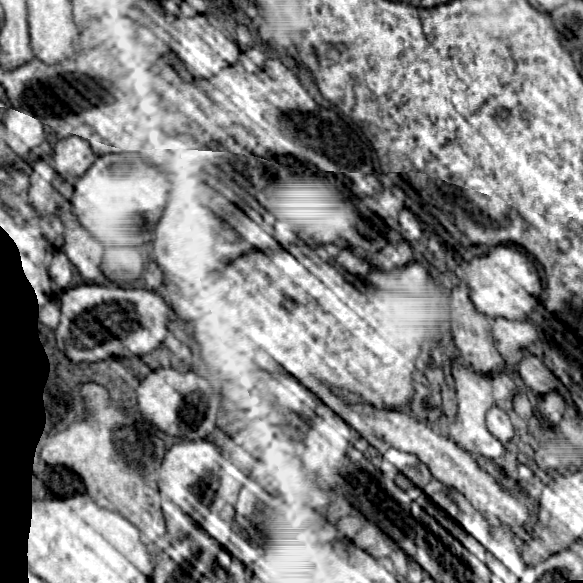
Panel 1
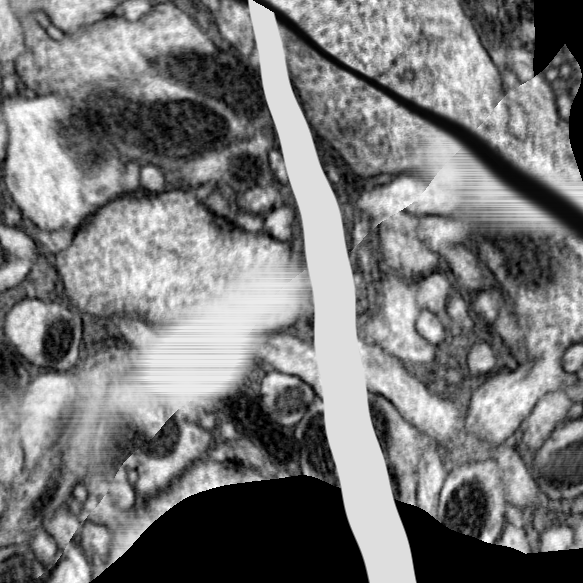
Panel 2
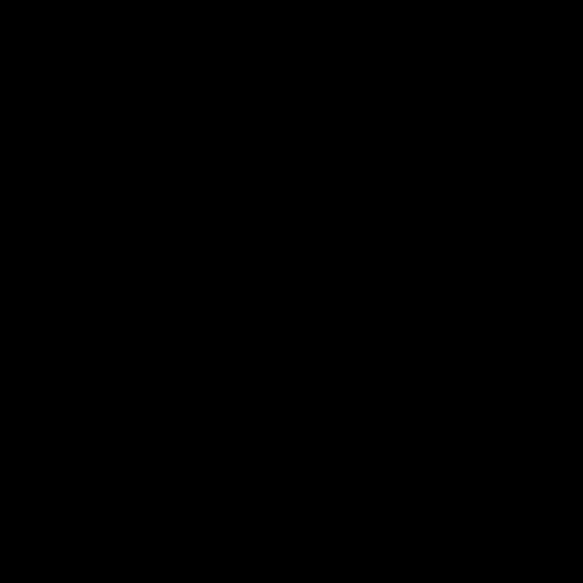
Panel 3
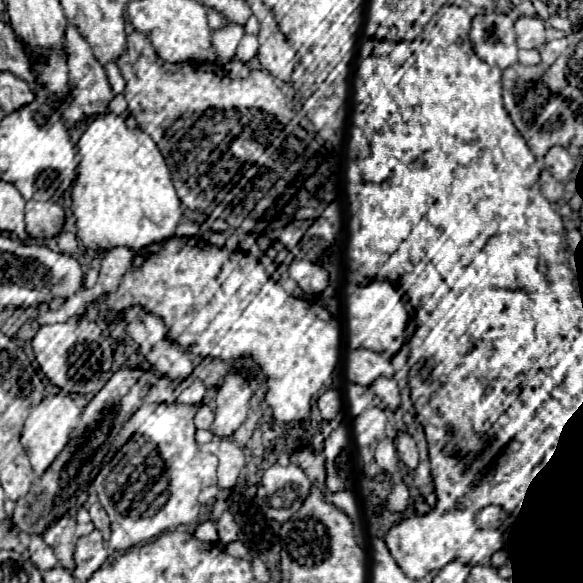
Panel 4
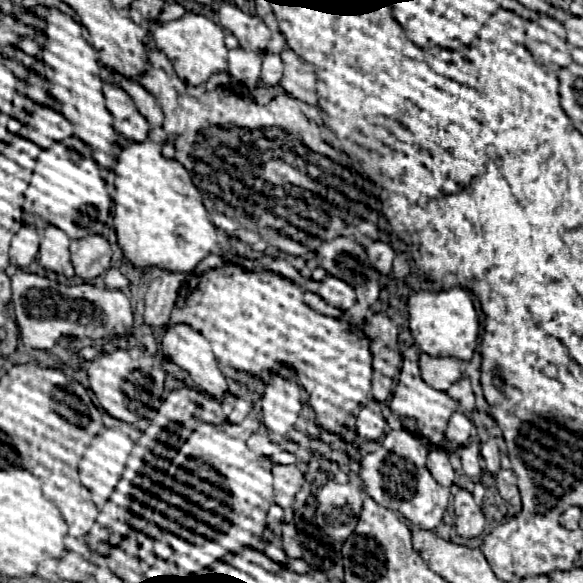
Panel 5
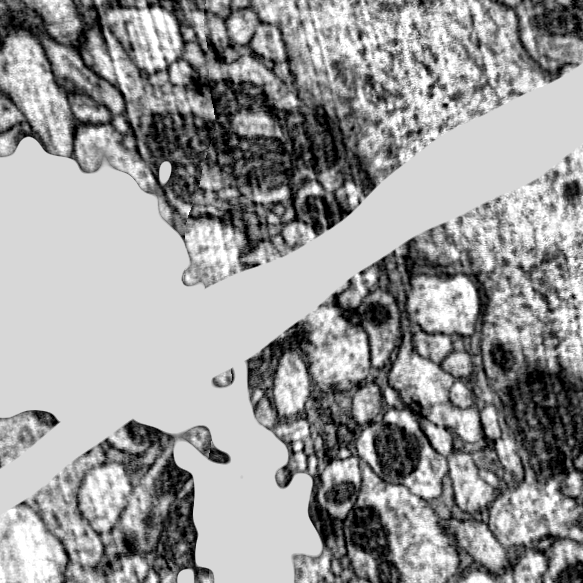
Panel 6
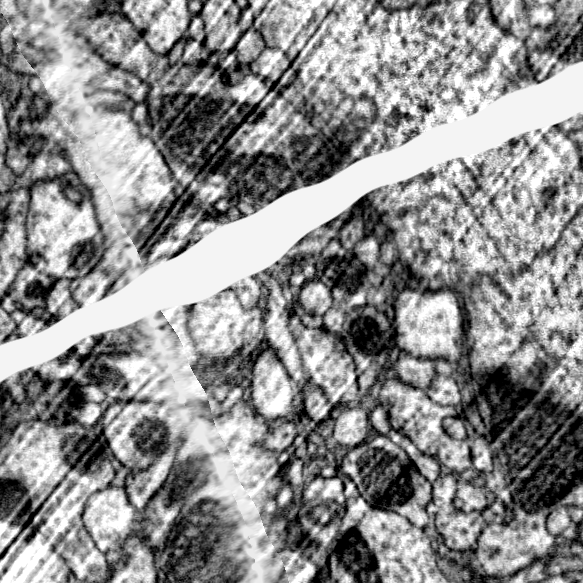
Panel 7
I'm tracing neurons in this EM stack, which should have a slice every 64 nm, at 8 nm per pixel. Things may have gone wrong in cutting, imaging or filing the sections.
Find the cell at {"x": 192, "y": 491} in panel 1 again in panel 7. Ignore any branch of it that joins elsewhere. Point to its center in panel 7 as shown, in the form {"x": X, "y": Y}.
{"x": 109, "y": 518}

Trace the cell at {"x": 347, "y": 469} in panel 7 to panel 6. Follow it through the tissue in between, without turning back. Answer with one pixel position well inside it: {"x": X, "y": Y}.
{"x": 397, "y": 450}

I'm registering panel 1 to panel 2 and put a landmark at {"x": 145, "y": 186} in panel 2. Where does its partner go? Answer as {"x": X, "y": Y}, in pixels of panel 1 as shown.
{"x": 279, "y": 240}

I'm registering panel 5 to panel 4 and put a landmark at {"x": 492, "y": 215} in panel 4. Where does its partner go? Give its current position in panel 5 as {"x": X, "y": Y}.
{"x": 562, "y": 215}

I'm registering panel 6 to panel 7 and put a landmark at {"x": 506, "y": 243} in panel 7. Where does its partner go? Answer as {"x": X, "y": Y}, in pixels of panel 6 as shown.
{"x": 531, "y": 242}

